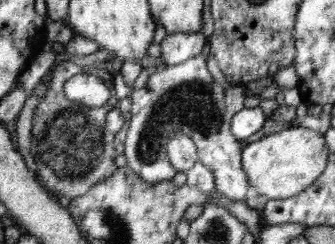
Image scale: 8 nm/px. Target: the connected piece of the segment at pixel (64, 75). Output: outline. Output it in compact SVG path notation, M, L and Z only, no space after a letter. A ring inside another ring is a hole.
M71 60L56 66L48 82L48 93L40 100L32 118L31 151L37 164L35 175L46 189L57 191L62 197L73 200L82 197L93 185L105 181L117 171L115 157L118 153L114 147L114 135L106 131L106 116L111 109L118 107L118 99L114 91L114 79L111 74L103 69L90 68L76 65ZM89 72L103 79L111 93L111 98L102 107L89 108L67 99L65 96L65 83L79 75Z

